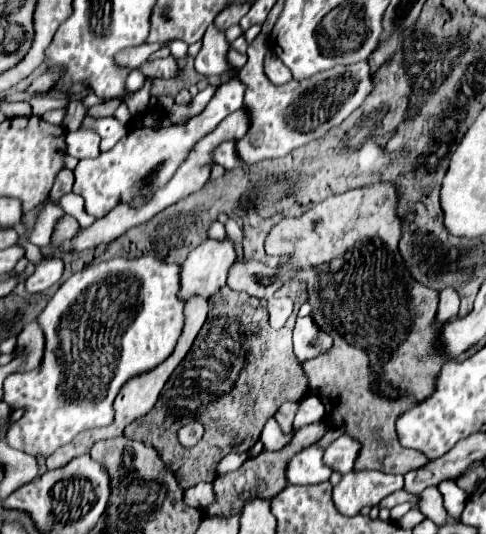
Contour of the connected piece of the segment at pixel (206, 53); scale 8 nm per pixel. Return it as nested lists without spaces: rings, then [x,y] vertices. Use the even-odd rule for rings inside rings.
[[[211,24],[209,30],[205,30],[201,42],[203,46],[195,56],[195,70],[203,76],[221,76],[225,72],[231,72],[231,66],[225,60],[225,52],[229,48],[225,34]]]

